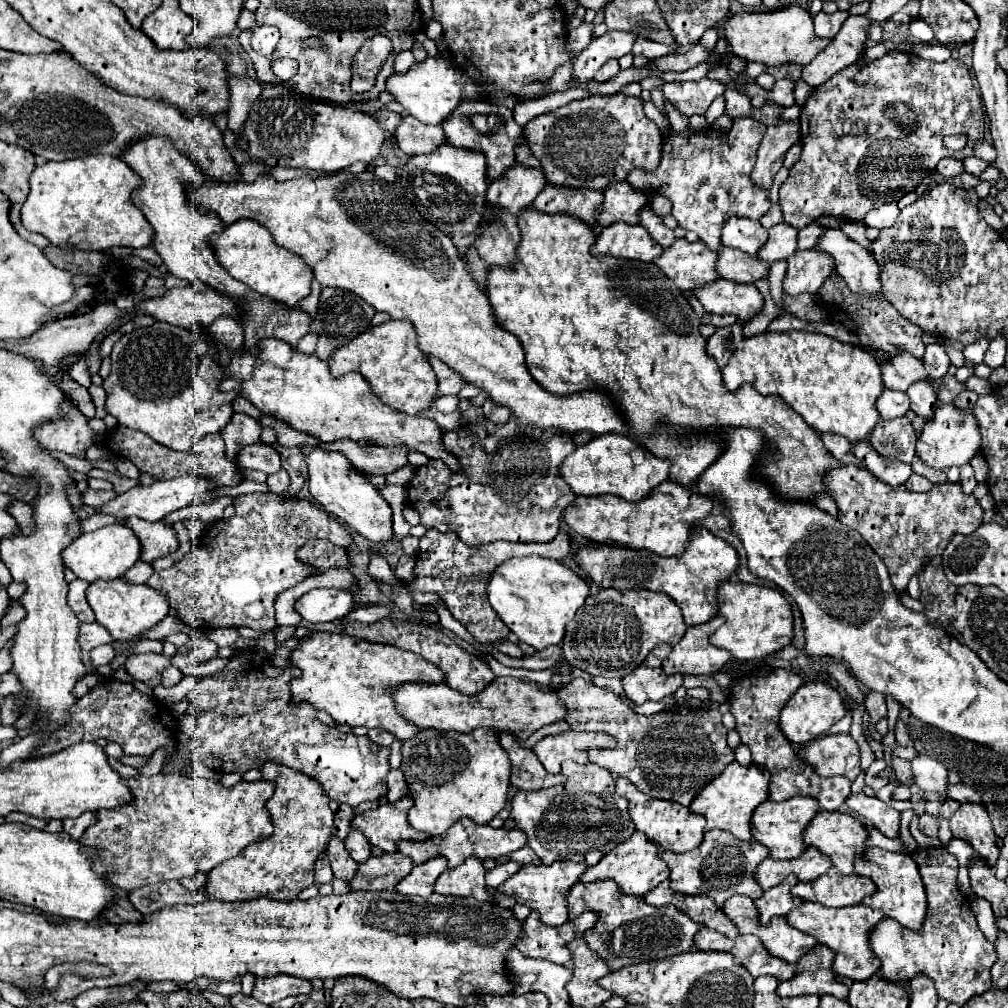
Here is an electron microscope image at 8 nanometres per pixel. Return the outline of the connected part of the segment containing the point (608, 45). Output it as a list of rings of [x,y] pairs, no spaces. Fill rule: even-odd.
[[[617,30],[593,38],[591,44],[573,60],[575,80],[579,80],[579,84],[581,80],[591,80],[603,62],[611,58],[619,60],[621,56],[629,54],[635,38],[637,36],[631,32],[617,32]]]

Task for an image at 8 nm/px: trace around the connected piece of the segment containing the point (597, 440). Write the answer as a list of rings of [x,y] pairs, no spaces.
[[[601,434],[595,436],[589,444],[579,446],[571,456],[567,456],[561,462],[559,472],[575,494],[615,494],[629,502],[639,502],[655,486],[669,478],[669,462],[653,456],[651,452],[647,452],[647,448],[625,434]]]

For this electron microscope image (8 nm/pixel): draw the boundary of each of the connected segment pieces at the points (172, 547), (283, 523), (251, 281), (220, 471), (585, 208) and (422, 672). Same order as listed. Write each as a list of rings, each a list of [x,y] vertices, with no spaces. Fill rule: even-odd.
[[[129,518],[127,526],[139,536],[143,552],[141,560],[153,564],[157,558],[163,558],[179,548],[179,540],[175,536],[173,526],[163,522],[147,522],[139,518]]]
[[[245,494],[233,498],[233,506],[233,518],[213,522],[181,562],[159,574],[153,572],[147,586],[163,592],[169,604],[177,608],[177,618],[195,630],[241,626],[275,630],[275,596],[317,572],[315,566],[297,558],[303,542],[325,538],[349,548],[353,536],[319,504],[309,500],[279,494]]]
[[[239,220],[229,226],[221,234],[211,234],[209,242],[215,248],[217,260],[227,268],[227,272],[247,284],[251,290],[269,296],[277,302],[285,302],[287,306],[297,306],[299,300],[311,294],[311,268],[295,256],[295,252],[287,252],[287,248],[279,248],[275,240],[271,240],[271,234],[261,224],[255,224],[253,220]]]
[[[117,426],[111,432],[111,436],[109,436],[109,446],[111,446],[111,450],[117,456],[129,458],[139,468],[139,472],[149,472],[157,480],[171,480],[171,478],[185,476],[185,474],[199,474],[199,476],[211,478],[219,486],[237,486],[243,480],[241,470],[237,468],[237,464],[227,460],[227,454],[223,452],[223,438],[221,438],[221,434],[205,436],[189,452],[175,452],[175,450],[155,442],[153,438],[149,438],[147,434],[143,434],[139,430],[131,430],[127,426]]]
[[[547,184],[535,198],[535,208],[541,212],[567,212],[595,226],[595,214],[603,202],[603,192],[585,188],[555,188]]]
[[[315,632],[303,638],[291,652],[291,664],[303,672],[301,678],[291,682],[295,704],[305,700],[317,710],[331,714],[331,718],[339,724],[383,728],[401,742],[411,740],[419,732],[419,728],[399,716],[395,700],[391,700],[391,690],[405,682],[445,682],[443,672],[439,672],[435,664],[423,660],[421,656],[399,650],[395,646],[371,644],[367,640],[331,632]]]

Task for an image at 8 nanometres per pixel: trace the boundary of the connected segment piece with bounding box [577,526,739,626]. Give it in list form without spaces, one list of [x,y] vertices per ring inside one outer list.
[[[695,526],[691,530],[691,540],[687,550],[677,558],[661,558],[647,550],[633,550],[613,544],[595,544],[589,542],[577,552],[577,562],[583,566],[587,576],[607,588],[613,586],[617,590],[635,590],[649,588],[655,592],[669,594],[683,612],[685,624],[695,626],[711,620],[717,614],[717,590],[721,582],[727,582],[739,566],[739,554],[725,540],[713,536],[707,528]]]

